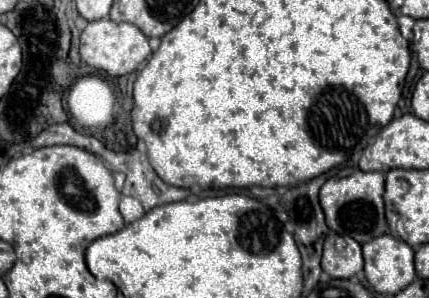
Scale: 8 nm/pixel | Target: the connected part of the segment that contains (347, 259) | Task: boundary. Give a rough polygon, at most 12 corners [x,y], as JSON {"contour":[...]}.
{"contour":[[329,232],[321,266],[331,278],[363,270],[361,244]]}

